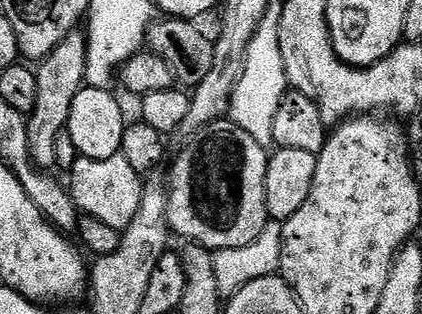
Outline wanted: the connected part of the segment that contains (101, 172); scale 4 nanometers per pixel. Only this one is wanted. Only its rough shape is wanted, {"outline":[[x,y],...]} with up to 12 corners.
{"outline":[[120,152],[81,156],[70,197],[85,217],[125,230],[142,199],[143,175]]}

